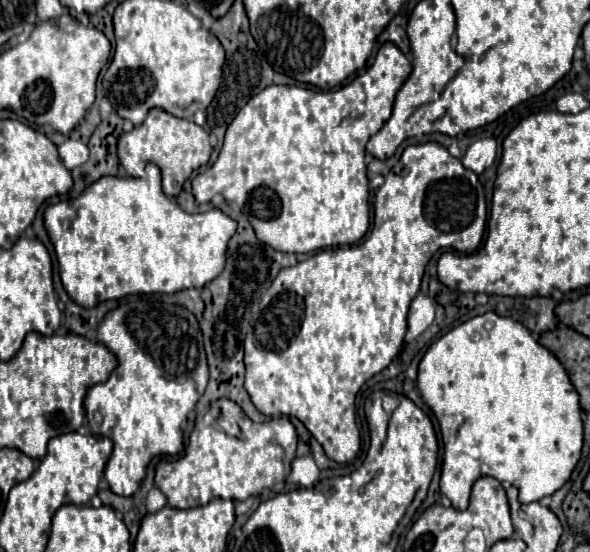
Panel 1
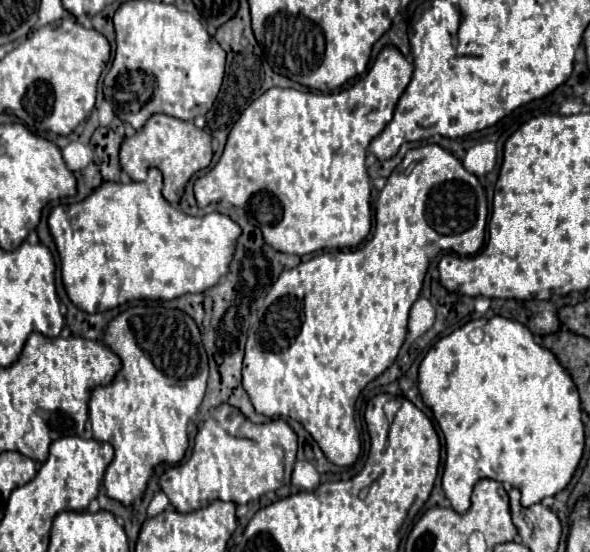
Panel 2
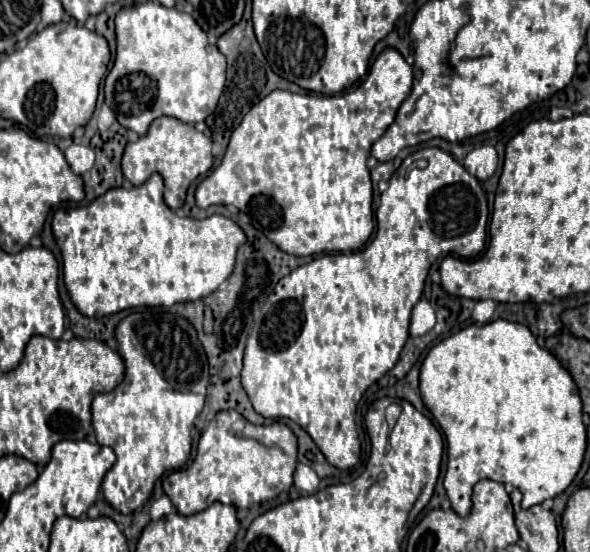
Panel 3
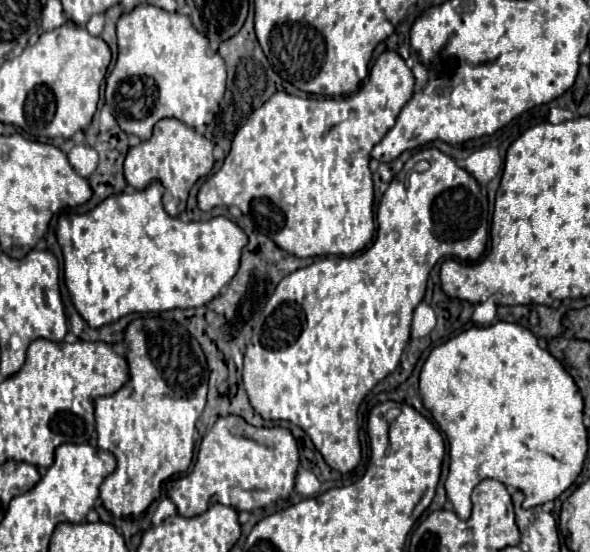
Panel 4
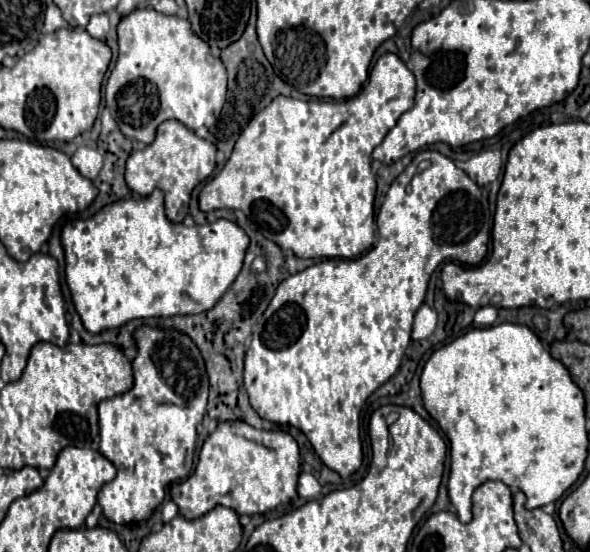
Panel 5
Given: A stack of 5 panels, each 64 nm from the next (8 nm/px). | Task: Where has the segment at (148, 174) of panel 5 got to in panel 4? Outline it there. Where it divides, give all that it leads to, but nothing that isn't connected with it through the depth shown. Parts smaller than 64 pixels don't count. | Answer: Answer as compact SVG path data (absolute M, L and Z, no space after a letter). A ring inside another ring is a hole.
M164 118L154 126L152 136L148 140L144 140L138 146L132 146L128 150L128 156L124 160L124 178L136 190L146 188L154 180L160 180L166 188L166 192L164 192L166 212L170 216L178 216L186 208L186 198L188 198L188 192L194 186L194 182L202 176L210 174L210 170L212 170L212 166L214 166L212 148L214 148L214 144L208 138L204 138L202 134L198 134L194 128L186 126L184 122L180 122L176 118Z

